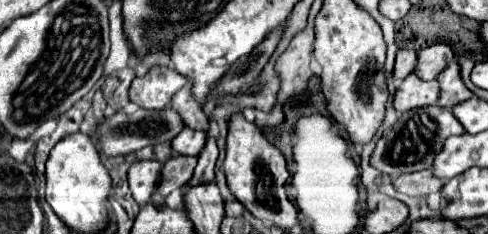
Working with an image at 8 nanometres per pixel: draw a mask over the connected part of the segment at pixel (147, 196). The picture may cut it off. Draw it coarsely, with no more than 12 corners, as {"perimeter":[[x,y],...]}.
{"perimeter":[[138,160],[128,186],[140,206],[162,206],[154,198],[162,164]]}

